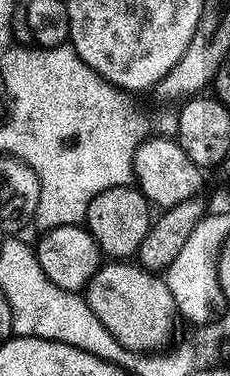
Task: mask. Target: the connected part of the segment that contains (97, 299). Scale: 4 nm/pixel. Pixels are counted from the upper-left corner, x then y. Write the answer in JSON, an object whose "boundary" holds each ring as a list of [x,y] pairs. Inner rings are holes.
{"boundary":[[[113,259],[102,264],[83,290],[85,302],[95,311],[99,323],[111,331],[111,335],[124,349],[133,353],[149,353],[156,350],[169,337],[173,319],[178,318],[176,303],[168,289],[164,276],[150,271],[140,264],[125,259]]]}

